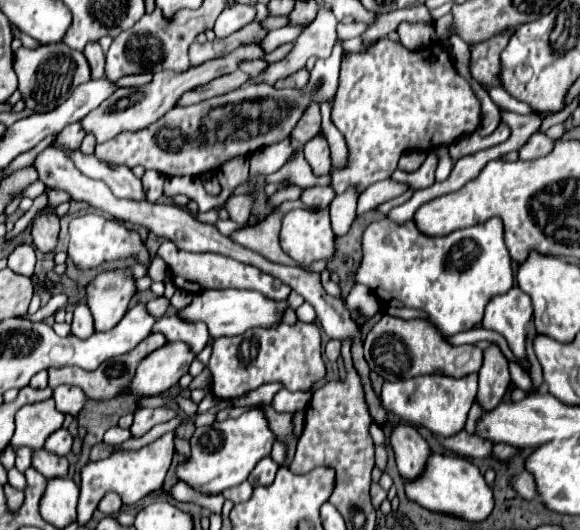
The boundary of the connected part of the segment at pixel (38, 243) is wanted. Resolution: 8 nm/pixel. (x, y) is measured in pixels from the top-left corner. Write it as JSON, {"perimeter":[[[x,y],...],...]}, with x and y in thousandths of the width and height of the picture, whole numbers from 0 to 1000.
{"perimeter":[[[78,404],[60,408],[57,415],[57,460],[74,479],[84,479],[98,468],[98,445],[102,445],[102,408],[98,404]]]}

